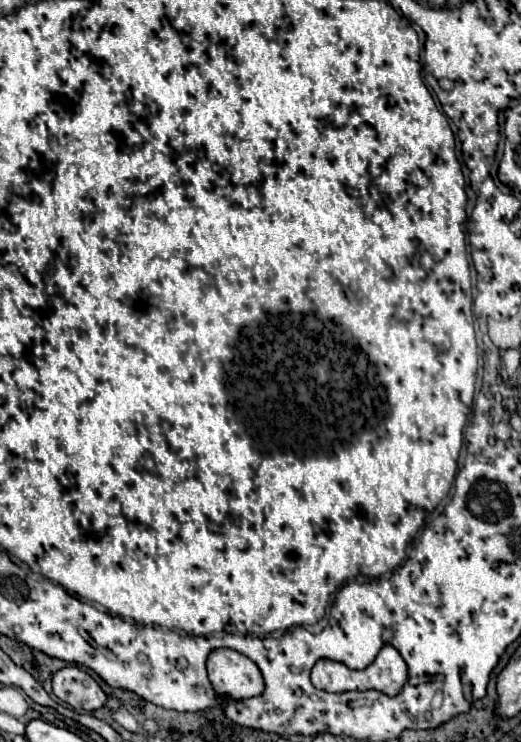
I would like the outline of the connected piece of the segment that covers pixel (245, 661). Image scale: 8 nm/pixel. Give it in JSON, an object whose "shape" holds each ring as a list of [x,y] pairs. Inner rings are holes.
{"shape":[[[216,648],[210,652],[208,678],[216,692],[228,694],[232,700],[260,696],[266,688],[260,668],[244,654],[230,648]]]}

